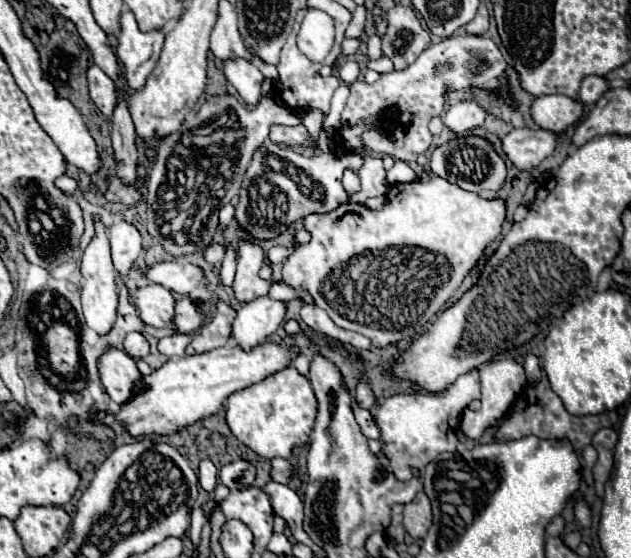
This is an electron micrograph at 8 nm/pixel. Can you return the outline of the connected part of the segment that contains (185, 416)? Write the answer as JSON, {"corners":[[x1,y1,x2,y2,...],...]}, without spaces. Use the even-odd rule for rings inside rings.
{"corners":[[261,344,249,352,239,346,217,348,205,354,193,354,183,358,171,358,161,368,143,376,143,384,133,386,133,396,121,404,119,412,95,410,91,414,93,422,101,422,103,426,113,426,119,422,123,430,127,430,133,438,151,436,151,434,175,434,187,430,195,422,219,412,225,400,255,382,261,382,269,374,283,370,295,358,293,352,281,348,279,344]]}

